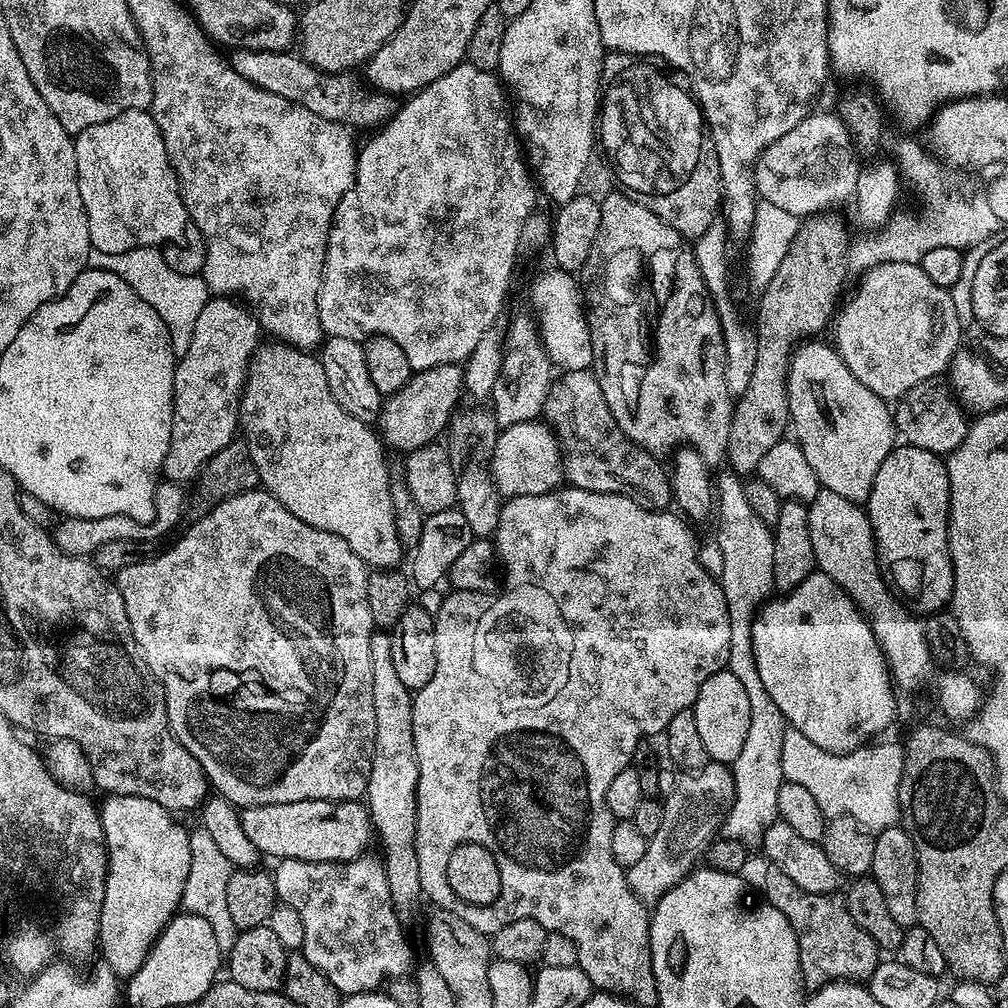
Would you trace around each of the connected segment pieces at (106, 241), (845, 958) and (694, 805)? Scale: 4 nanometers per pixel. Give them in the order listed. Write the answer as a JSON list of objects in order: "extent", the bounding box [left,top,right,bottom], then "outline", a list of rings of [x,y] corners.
[{"extent":[74,110,190,254],"outline":[[[126,110],[110,122],[86,126],[86,130],[75,133],[74,139],[78,194],[82,194],[82,206],[86,206],[95,251],[122,254],[135,248],[160,248],[183,237],[190,223],[188,207],[151,111]]]},{"extent":[762,866,882,990],"outline":[[[771,866],[765,867],[765,869],[762,896],[775,908],[782,910],[782,914],[786,914],[786,922],[790,922],[790,926],[794,930],[794,938],[798,938],[800,976],[804,980],[805,989],[815,990],[828,983],[829,980],[868,982],[871,975],[874,974],[875,968],[882,961],[882,950],[874,942],[874,938],[870,938],[870,934],[866,934],[866,930],[862,930],[862,926],[858,926],[858,922],[854,922],[854,918],[850,918],[850,910],[846,910],[843,895],[810,894],[806,890],[794,886],[794,882],[790,882],[790,878],[786,878],[786,874],[782,874],[782,870]]]},{"extent":[626,762,735,906],"outline":[[[709,762],[701,768],[681,771],[679,775],[668,800],[663,801],[662,827],[658,829],[658,834],[648,837],[646,854],[642,854],[640,861],[626,870],[630,890],[634,890],[636,897],[648,906],[655,905],[675,884],[688,876],[697,861],[705,855],[717,839],[735,798],[734,778],[727,764]]]}]

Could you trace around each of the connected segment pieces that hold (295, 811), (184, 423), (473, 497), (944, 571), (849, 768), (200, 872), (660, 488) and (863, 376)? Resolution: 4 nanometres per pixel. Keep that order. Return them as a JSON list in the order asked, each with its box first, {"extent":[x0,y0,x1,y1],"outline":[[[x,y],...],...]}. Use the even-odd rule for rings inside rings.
[{"extent":[240,800,374,864],"outline":[[[303,800],[281,804],[251,804],[240,812],[241,824],[246,835],[254,842],[261,857],[276,856],[277,861],[301,860],[319,864],[341,864],[356,860],[369,851],[368,843],[374,840],[372,818],[360,800]]]},{"extent":[163,295,262,482],"outline":[[[217,295],[209,299],[206,306],[202,306],[202,314],[198,314],[192,341],[183,349],[184,356],[182,352],[174,370],[172,433],[163,470],[163,475],[167,479],[177,482],[195,481],[206,466],[206,462],[210,462],[210,458],[214,458],[218,450],[222,450],[237,439],[240,428],[240,397],[244,395],[244,383],[248,377],[248,367],[252,365],[252,357],[262,344],[260,334],[262,335],[262,327],[255,311],[235,299]]]},{"extent":[450,406,502,538],"outline":[[[476,406],[473,412],[461,411],[450,428],[452,448],[450,455],[453,464],[458,466],[456,485],[458,486],[458,510],[470,522],[473,537],[488,538],[500,525],[500,507],[502,497],[495,481],[492,480],[492,455],[502,431],[491,411],[483,412],[483,407]]]},{"extent":[866,443,954,614],"outline":[[[901,443],[893,448],[886,462],[882,462],[878,478],[874,478],[866,511],[876,539],[881,572],[920,614],[947,609],[952,599],[954,570],[948,549],[949,506],[947,463],[937,453],[915,448],[913,444]]]},{"extent":[782,726,905,834],"outline":[[[788,726],[785,727],[782,738],[782,774],[787,783],[806,786],[806,790],[810,790],[810,795],[813,796],[814,802],[818,802],[824,817],[849,816],[854,818],[854,822],[858,822],[863,828],[867,828],[869,832],[875,834],[882,831],[883,828],[897,823],[900,815],[898,786],[904,769],[905,754],[899,743],[880,743],[872,742],[865,747],[856,748],[853,752],[837,754],[814,746],[814,742],[810,742],[810,738],[806,738],[806,734],[802,734],[802,730]]]},{"extent":[182,826,238,953],"outline":[[[203,826],[193,827],[188,833],[190,838],[190,874],[186,874],[184,899],[182,908],[184,912],[193,912],[195,916],[206,918],[214,929],[214,936],[218,938],[221,953],[232,951],[232,944],[236,941],[238,929],[234,926],[234,918],[230,918],[230,909],[226,903],[226,885],[230,882],[234,867],[221,853],[221,849],[210,838],[210,834]]]},{"extent":[542,369,674,512],"outline":[[[582,369],[573,372],[565,371],[557,375],[552,381],[552,389],[544,403],[542,416],[549,425],[554,426],[556,438],[560,442],[567,483],[573,488],[625,496],[651,512],[665,511],[674,500],[669,473],[660,465],[661,461],[657,457],[642,446],[638,446],[620,429],[606,402],[601,377],[597,373],[595,376],[594,373],[595,371]]]},{"extent":[834,262,962,402],"outline":[[[886,262],[867,269],[861,276],[864,277],[860,280],[860,289],[843,301],[834,317],[834,347],[846,362],[850,374],[854,374],[862,386],[874,390],[878,398],[896,402],[918,385],[935,381],[949,371],[954,354],[962,346],[960,312],[952,301],[953,293],[938,286],[923,272],[920,264]]]}]

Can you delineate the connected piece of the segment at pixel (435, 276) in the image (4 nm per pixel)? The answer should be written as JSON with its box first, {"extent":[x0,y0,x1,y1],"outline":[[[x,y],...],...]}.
{"extent":[318,62,538,373],"outline":[[[461,62],[457,64],[454,70],[450,70],[446,74],[442,74],[442,78],[438,78],[434,82],[430,82],[426,87],[420,89],[419,92],[409,95],[405,104],[401,103],[397,107],[396,113],[387,124],[383,125],[375,134],[369,138],[365,144],[359,149],[356,157],[356,181],[352,183],[352,189],[348,191],[342,198],[342,202],[338,202],[338,210],[332,219],[332,229],[328,235],[328,249],[326,250],[326,258],[324,259],[324,284],[320,288],[318,296],[318,312],[320,321],[328,336],[337,336],[338,338],[350,338],[351,340],[363,341],[369,336],[385,336],[386,338],[394,338],[394,342],[398,342],[398,346],[402,346],[402,350],[406,350],[406,358],[410,358],[410,366],[413,373],[422,370],[430,370],[430,366],[438,366],[439,364],[460,364],[468,359],[468,355],[474,350],[474,346],[478,346],[478,342],[482,339],[482,334],[486,334],[486,330],[497,327],[496,319],[500,316],[500,311],[504,308],[504,303],[508,300],[508,287],[512,284],[512,275],[516,272],[516,255],[522,252],[520,247],[520,239],[522,238],[522,228],[526,226],[526,218],[530,218],[533,212],[537,211],[536,194],[538,196],[538,188],[534,183],[533,173],[530,171],[529,165],[525,163],[526,156],[522,151],[522,141],[514,127],[514,116],[510,111],[510,96],[506,91],[505,85],[502,83],[499,75],[495,71],[487,72],[478,66]]]}

